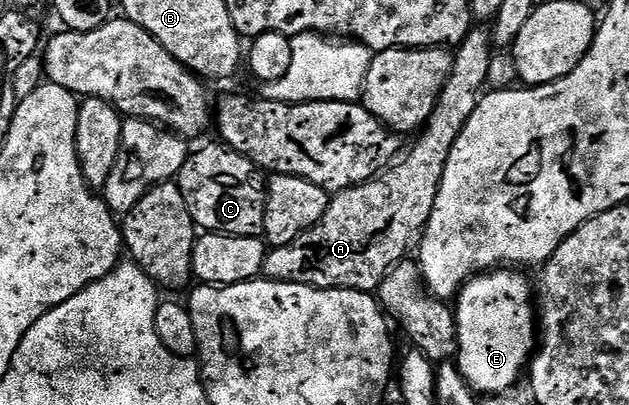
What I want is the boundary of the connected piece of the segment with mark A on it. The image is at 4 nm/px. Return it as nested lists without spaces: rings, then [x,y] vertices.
[[[473,25],[468,35],[464,37],[464,41],[455,47],[450,76],[438,96],[434,112],[419,131],[420,139],[409,150],[407,147],[403,157],[393,162],[387,170],[383,170],[375,178],[331,195],[322,220],[318,220],[314,228],[302,232],[302,236],[290,240],[290,244],[269,249],[264,261],[263,277],[273,282],[306,284],[319,290],[379,291],[382,280],[388,275],[389,270],[393,270],[397,264],[405,261],[411,255],[408,253],[411,250],[413,253],[424,239],[424,229],[428,227],[428,221],[434,212],[434,204],[438,200],[442,172],[446,172],[446,160],[450,160],[450,148],[454,148],[454,140],[458,140],[462,128],[466,128],[470,112],[474,112],[474,108],[480,103],[482,91],[488,80],[493,53],[491,25]]]

